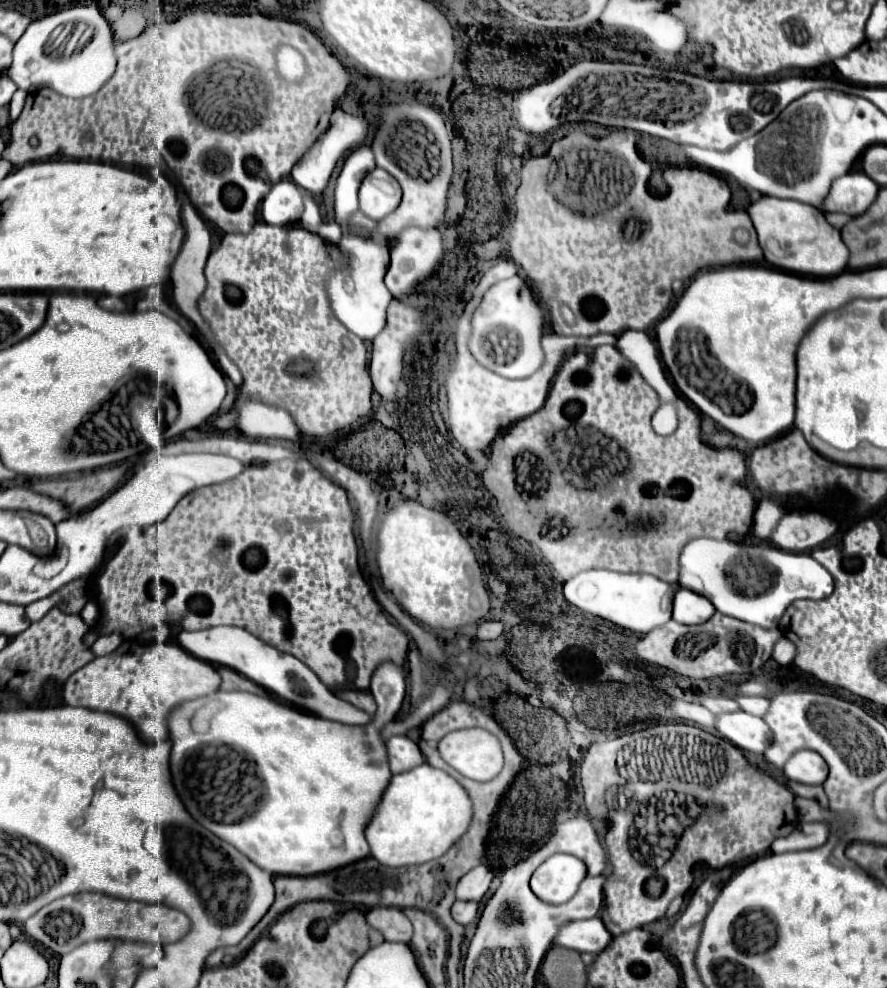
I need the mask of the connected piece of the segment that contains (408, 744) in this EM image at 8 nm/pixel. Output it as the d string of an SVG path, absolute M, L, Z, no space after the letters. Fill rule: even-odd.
M405 735L391 737L387 741L387 753L389 753L389 765L393 773L403 773L425 763L419 745Z

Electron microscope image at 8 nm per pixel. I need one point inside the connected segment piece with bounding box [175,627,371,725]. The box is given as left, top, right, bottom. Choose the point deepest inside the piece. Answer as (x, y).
(280, 673)

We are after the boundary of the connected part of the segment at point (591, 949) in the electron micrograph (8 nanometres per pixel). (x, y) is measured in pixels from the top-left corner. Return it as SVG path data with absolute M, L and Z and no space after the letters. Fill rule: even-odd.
M589 919L565 925L555 937L555 943L575 949L579 953L599 955L611 943L611 939L613 935L605 929L601 919Z

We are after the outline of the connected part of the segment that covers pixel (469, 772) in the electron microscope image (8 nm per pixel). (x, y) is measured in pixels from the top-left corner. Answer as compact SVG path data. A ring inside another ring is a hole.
M479 727L447 733L439 741L439 753L461 775L475 781L491 781L503 769L499 739Z

